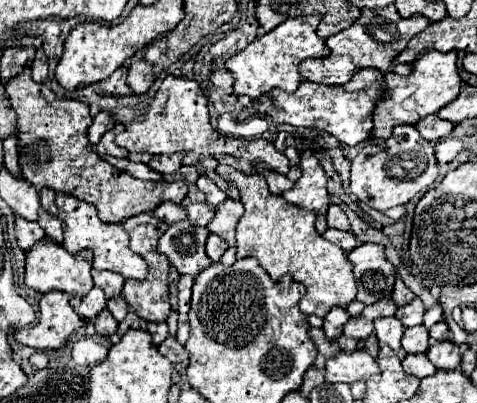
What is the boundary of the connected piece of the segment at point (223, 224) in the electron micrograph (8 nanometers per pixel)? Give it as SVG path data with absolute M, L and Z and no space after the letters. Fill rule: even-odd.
M226 199L224 203L220 203L220 207L216 207L216 215L214 219L208 223L208 229L212 233L216 233L218 237L222 237L228 247L234 247L236 239L234 239L234 229L236 229L236 223L242 215L242 203L240 201L232 201L232 199Z

